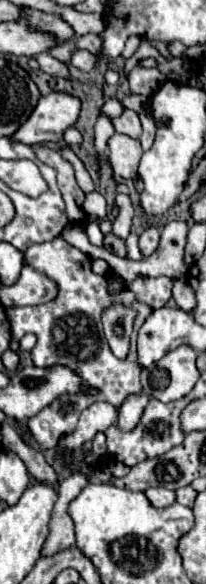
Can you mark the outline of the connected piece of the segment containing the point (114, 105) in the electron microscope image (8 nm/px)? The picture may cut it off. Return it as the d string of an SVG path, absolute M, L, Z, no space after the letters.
M112 98L112 100L108 100L108 102L102 106L102 112L104 112L106 116L110 116L110 118L118 118L118 116L124 112L124 106L122 106L120 100Z

